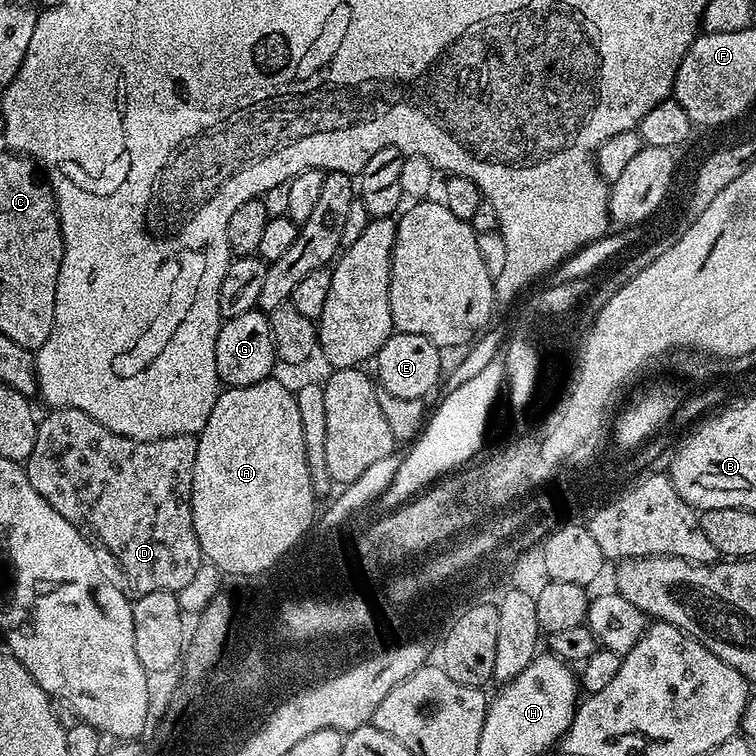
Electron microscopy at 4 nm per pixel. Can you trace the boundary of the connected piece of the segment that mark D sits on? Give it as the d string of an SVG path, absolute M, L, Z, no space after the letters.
M54 408L45 411L45 416L39 417L36 426L36 437L34 438L34 450L30 450L26 461L26 471L30 478L30 486L34 486L34 490L38 490L38 494L47 504L54 506L54 510L58 510L58 514L62 514L62 518L66 518L66 522L70 522L70 526L74 526L86 537L89 541L95 542L101 549L105 548L114 559L120 563L120 568L124 571L124 576L128 579L127 587L133 588L133 593L136 596L145 596L146 594L154 594L155 592L175 592L177 594L183 593L183 588L188 588L196 580L196 575L200 572L200 560L202 564L202 553L200 550L200 543L196 537L196 531L194 530L194 522L192 521L192 479L194 478L194 462L196 461L196 436L171 436L170 438L162 438L161 440L135 440L134 438L126 438L122 434L114 434L113 428L107 428L102 426L102 422L94 422L94 418L90 418L90 414L86 414L82 410L77 408Z

